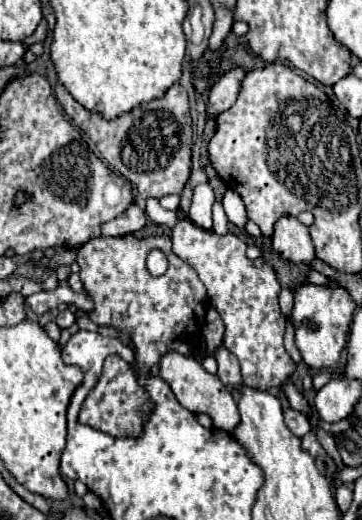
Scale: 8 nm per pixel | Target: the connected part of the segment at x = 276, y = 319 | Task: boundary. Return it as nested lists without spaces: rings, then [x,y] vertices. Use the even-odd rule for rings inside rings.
[[[179,215],[171,241],[173,253],[197,271],[207,289],[211,305],[219,311],[225,323],[223,345],[237,355],[241,363],[243,383],[259,389],[281,387],[283,381],[295,371],[295,363],[283,345],[285,317],[279,311],[277,295],[281,291],[281,285],[275,277],[275,271],[267,267],[265,259],[251,261],[245,255],[247,245],[235,235],[217,235],[215,231],[201,229],[185,215]]]

